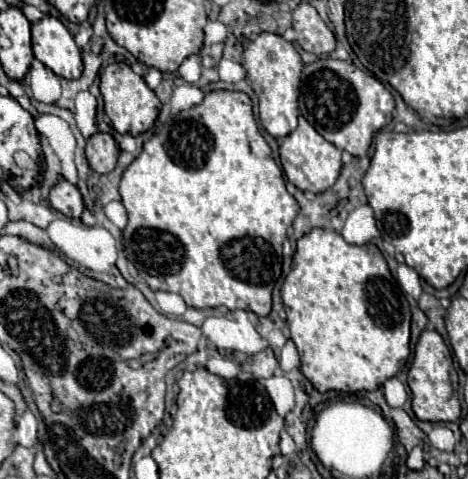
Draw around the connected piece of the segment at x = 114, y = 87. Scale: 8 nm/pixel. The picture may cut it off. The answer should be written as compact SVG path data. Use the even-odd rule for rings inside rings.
M112 63L102 71L100 91L104 97L104 109L106 109L106 115L110 117L112 127L122 135L130 133L136 137L136 135L148 131L154 125L154 121L162 109L162 103L156 97L156 93L126 63Z

